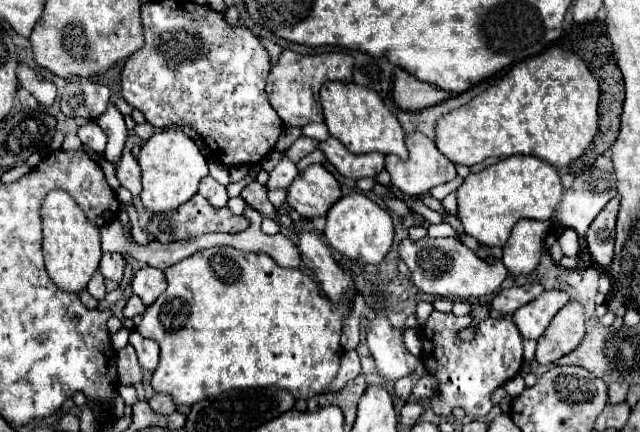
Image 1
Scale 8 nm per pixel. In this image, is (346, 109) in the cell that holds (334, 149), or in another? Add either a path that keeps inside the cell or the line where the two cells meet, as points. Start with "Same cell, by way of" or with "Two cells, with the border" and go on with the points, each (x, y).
Two cells, with the border (331, 135), (340, 140), (351, 153), (369, 154), (370, 152), (379, 152), (385, 155)

